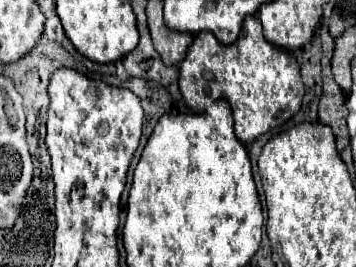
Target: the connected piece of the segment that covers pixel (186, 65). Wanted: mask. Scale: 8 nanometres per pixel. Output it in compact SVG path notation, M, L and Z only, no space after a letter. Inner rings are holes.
M248 16L242 34L228 46L220 44L210 32L200 32L180 64L180 92L188 108L196 114L202 114L212 100L224 98L232 108L240 142L252 142L278 126L280 118L282 122L292 118L304 98L296 58L266 42L258 16Z

